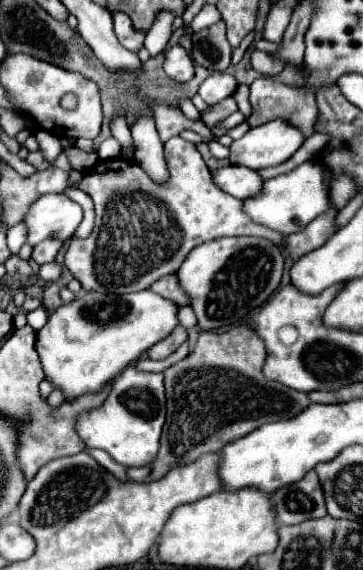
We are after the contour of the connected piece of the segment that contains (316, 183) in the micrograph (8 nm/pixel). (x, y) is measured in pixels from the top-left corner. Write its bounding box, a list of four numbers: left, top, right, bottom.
[244,159,330,235]

